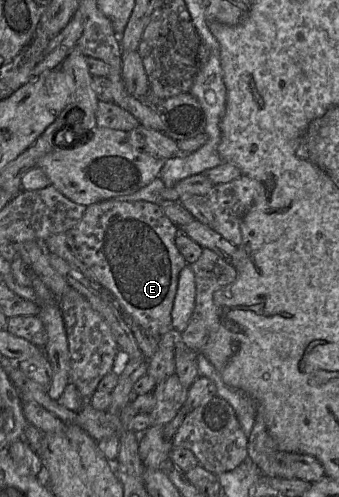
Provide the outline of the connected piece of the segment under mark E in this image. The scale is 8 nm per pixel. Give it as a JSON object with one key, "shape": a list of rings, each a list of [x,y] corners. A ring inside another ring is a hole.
{"shape":[[[103,200],[87,206],[79,223],[70,231],[79,257],[92,272],[94,281],[111,294],[123,314],[157,337],[173,330],[171,311],[179,273],[187,262],[175,244],[179,227],[171,222],[159,204],[144,200]]]}

